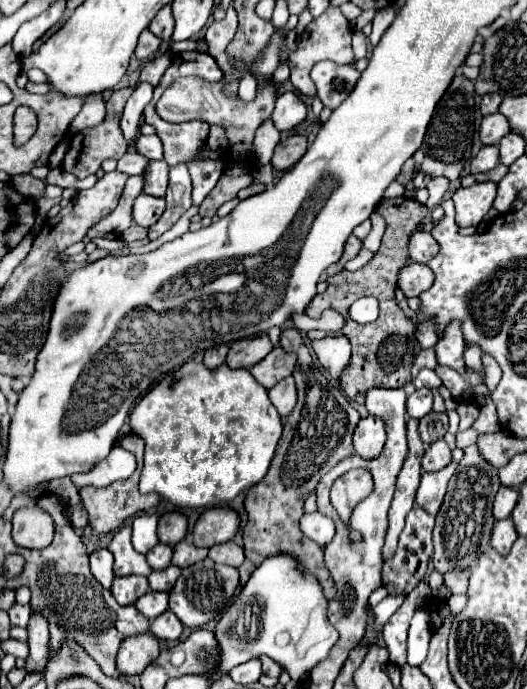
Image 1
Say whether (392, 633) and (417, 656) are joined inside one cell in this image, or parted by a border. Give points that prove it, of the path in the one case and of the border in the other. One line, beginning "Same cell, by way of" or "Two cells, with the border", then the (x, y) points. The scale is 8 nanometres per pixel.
Two cells, with the border (406, 663), (408, 656), (406, 645), (408, 629), (415, 612), (423, 606)

